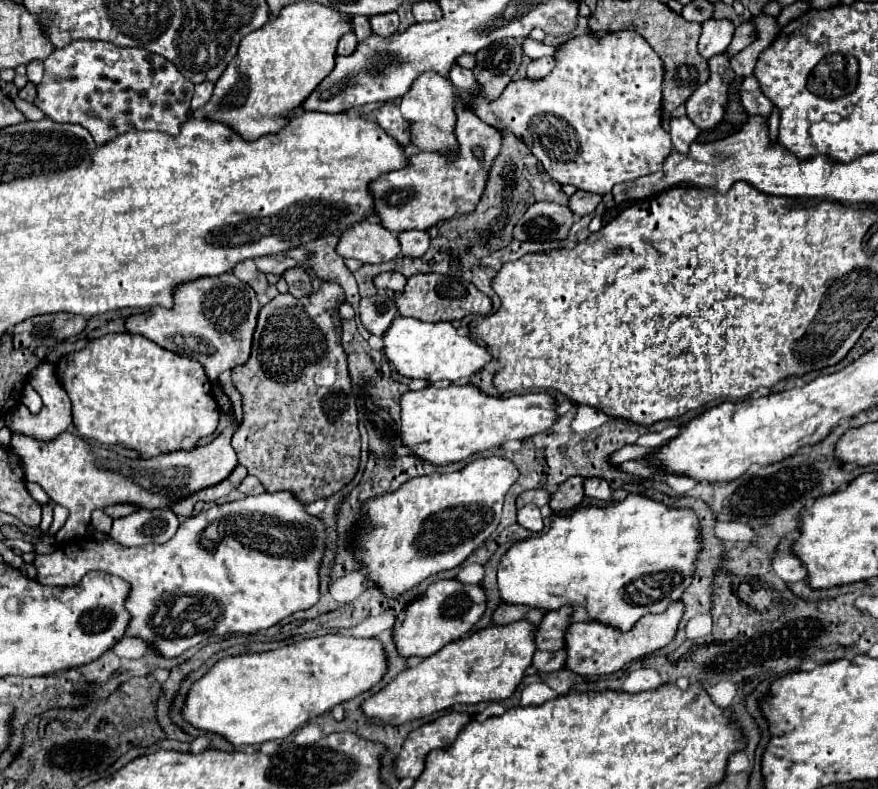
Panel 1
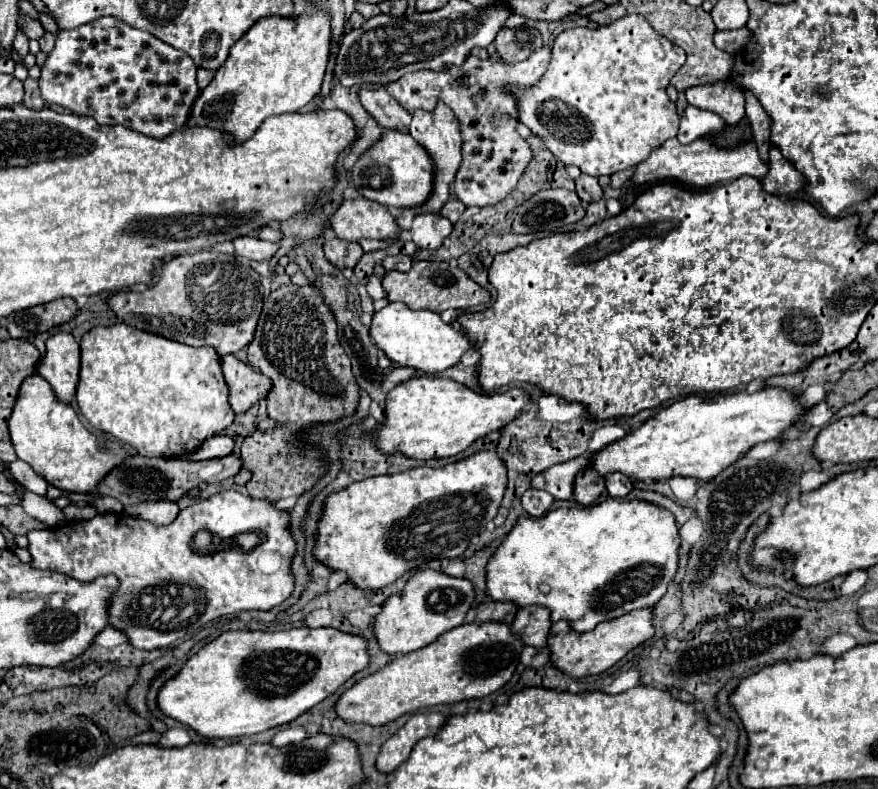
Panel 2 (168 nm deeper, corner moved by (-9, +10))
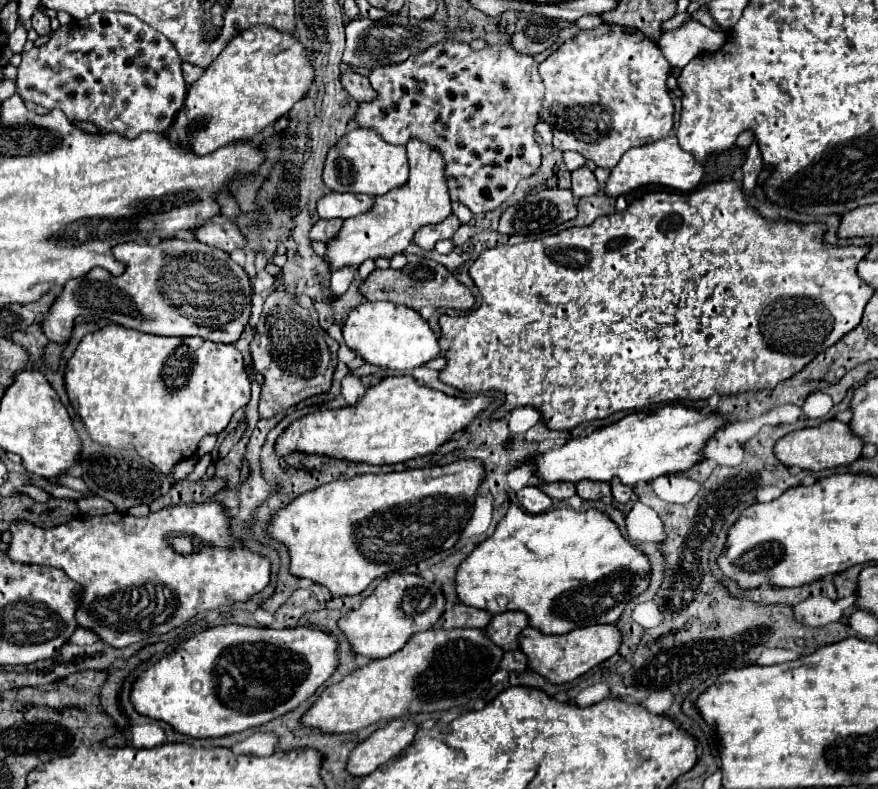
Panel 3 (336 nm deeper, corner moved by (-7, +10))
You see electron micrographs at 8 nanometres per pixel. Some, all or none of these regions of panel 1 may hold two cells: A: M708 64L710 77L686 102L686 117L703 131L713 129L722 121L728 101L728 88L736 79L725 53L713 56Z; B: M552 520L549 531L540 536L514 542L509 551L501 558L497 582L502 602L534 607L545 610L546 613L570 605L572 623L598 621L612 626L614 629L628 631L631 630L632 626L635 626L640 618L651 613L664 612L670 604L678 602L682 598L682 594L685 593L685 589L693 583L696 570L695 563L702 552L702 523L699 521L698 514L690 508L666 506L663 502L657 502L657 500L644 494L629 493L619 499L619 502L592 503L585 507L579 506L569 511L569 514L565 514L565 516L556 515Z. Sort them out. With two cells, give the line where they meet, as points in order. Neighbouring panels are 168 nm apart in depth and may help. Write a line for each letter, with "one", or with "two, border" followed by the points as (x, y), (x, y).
A: one
B: one

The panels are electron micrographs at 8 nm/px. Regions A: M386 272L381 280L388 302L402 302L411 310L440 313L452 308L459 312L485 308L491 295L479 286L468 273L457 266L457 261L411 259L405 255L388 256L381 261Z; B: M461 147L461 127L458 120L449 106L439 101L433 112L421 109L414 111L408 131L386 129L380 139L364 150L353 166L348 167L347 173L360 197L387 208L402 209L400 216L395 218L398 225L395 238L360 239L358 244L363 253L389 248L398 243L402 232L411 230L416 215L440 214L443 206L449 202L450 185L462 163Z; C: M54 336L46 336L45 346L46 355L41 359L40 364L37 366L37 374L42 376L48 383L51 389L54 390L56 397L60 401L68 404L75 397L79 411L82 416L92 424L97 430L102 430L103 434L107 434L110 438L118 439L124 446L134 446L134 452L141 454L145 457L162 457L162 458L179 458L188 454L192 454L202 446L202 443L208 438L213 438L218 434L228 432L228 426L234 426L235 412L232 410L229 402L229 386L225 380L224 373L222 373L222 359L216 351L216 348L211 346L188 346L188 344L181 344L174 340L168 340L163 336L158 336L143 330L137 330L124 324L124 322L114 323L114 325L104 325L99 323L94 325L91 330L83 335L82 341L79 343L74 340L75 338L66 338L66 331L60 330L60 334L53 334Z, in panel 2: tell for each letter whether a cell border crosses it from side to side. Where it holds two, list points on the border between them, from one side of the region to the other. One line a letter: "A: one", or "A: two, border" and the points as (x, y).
A: two, border (414, 260), (406, 271), (399, 271), (397, 269), (386, 271)
B: two, border (406, 131), (428, 152), (434, 172), (432, 192), (428, 198), (419, 206), (402, 209)
C: two, border (79, 343), (80, 362), (75, 396)

